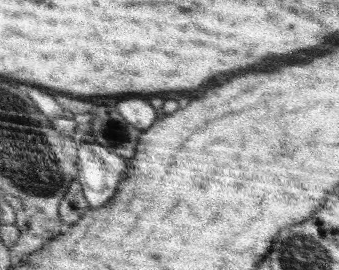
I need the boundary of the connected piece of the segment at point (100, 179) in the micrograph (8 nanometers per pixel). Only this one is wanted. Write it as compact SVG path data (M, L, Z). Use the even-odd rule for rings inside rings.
M84 139L80 147L80 176L77 181L81 184L84 198L90 207L101 208L119 192L120 184L127 176L128 163L118 154L109 151L101 143L93 139Z

